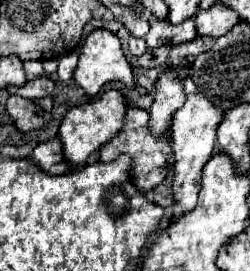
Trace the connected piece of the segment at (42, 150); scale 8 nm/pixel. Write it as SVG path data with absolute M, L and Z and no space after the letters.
M58 139L54 141L46 141L46 143L40 143L34 153L30 155L30 159L34 163L40 165L40 169L44 169L46 173L50 175L64 175L68 171L72 171L72 165L68 165L66 157L62 155L62 145Z

